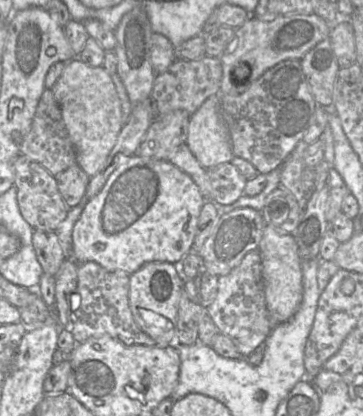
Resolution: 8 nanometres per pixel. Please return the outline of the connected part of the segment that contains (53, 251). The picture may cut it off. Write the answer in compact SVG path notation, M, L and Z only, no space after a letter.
M34 230L32 242L43 272L55 276L66 259L66 252L63 250L57 234L53 231Z

